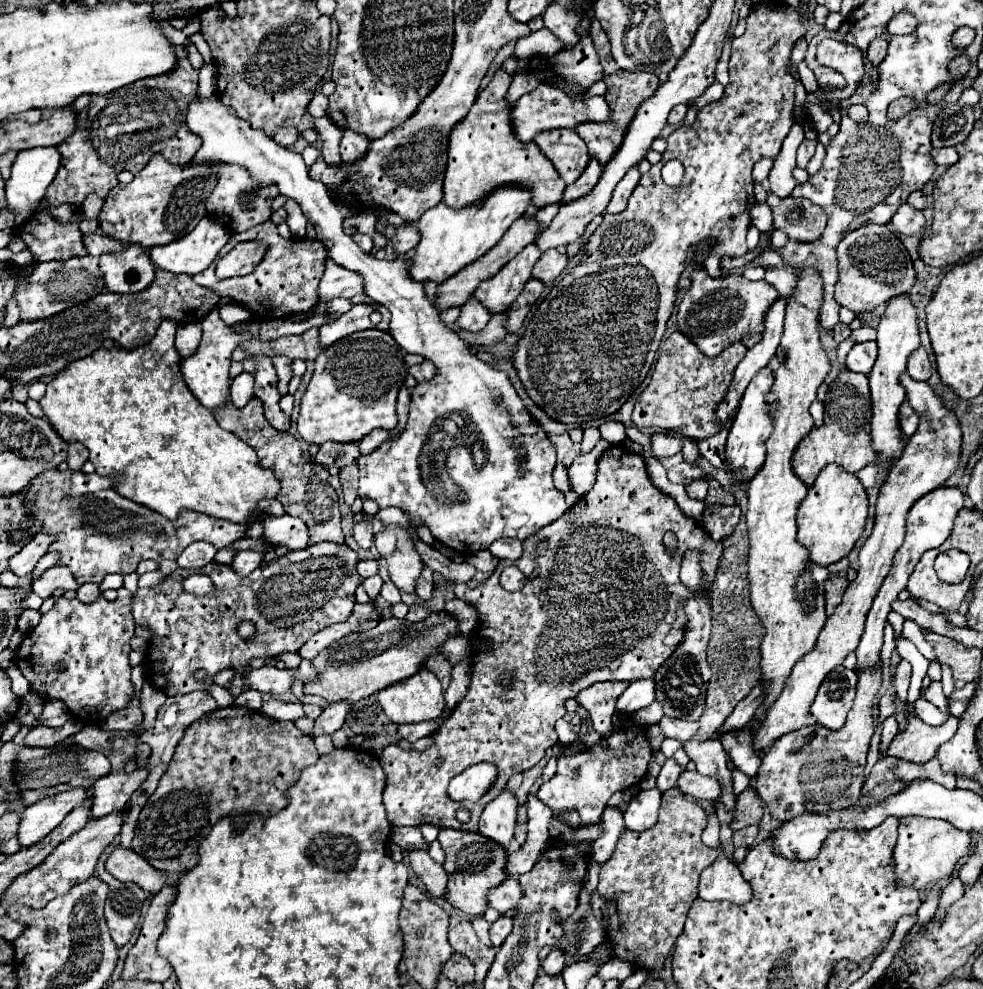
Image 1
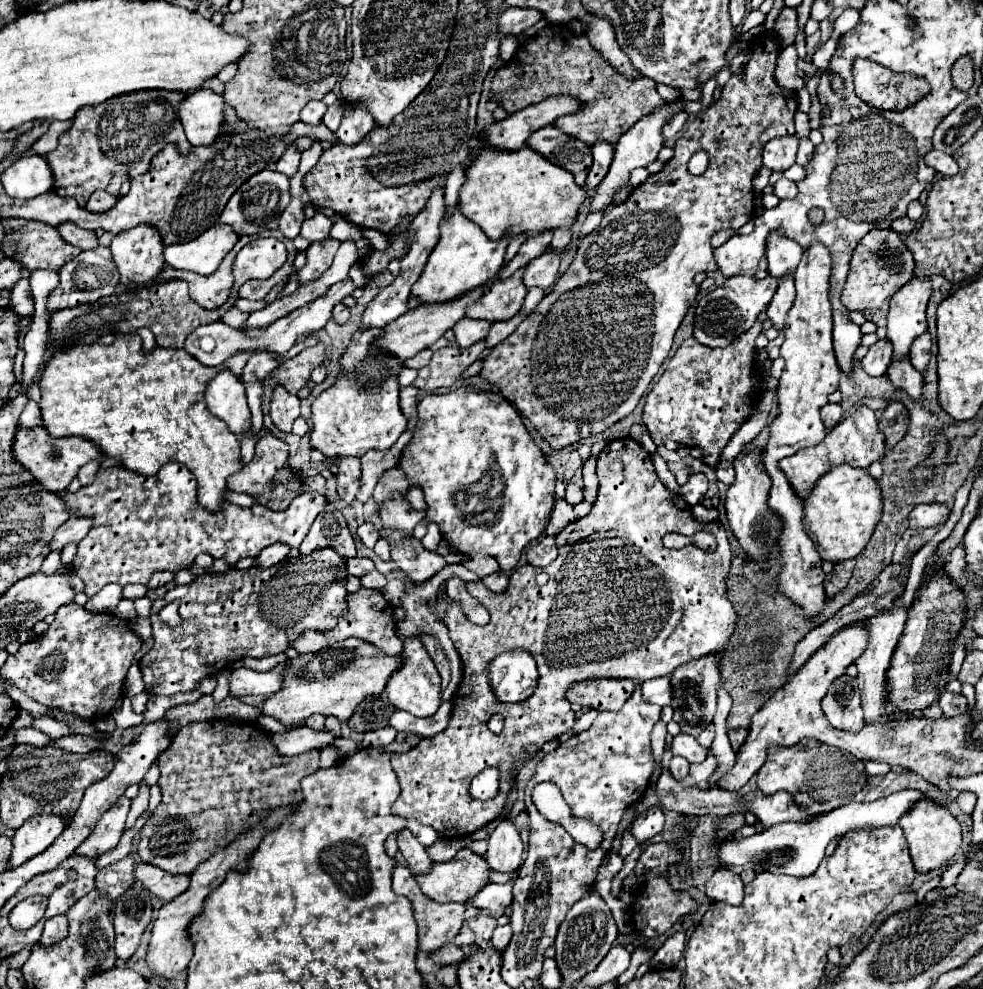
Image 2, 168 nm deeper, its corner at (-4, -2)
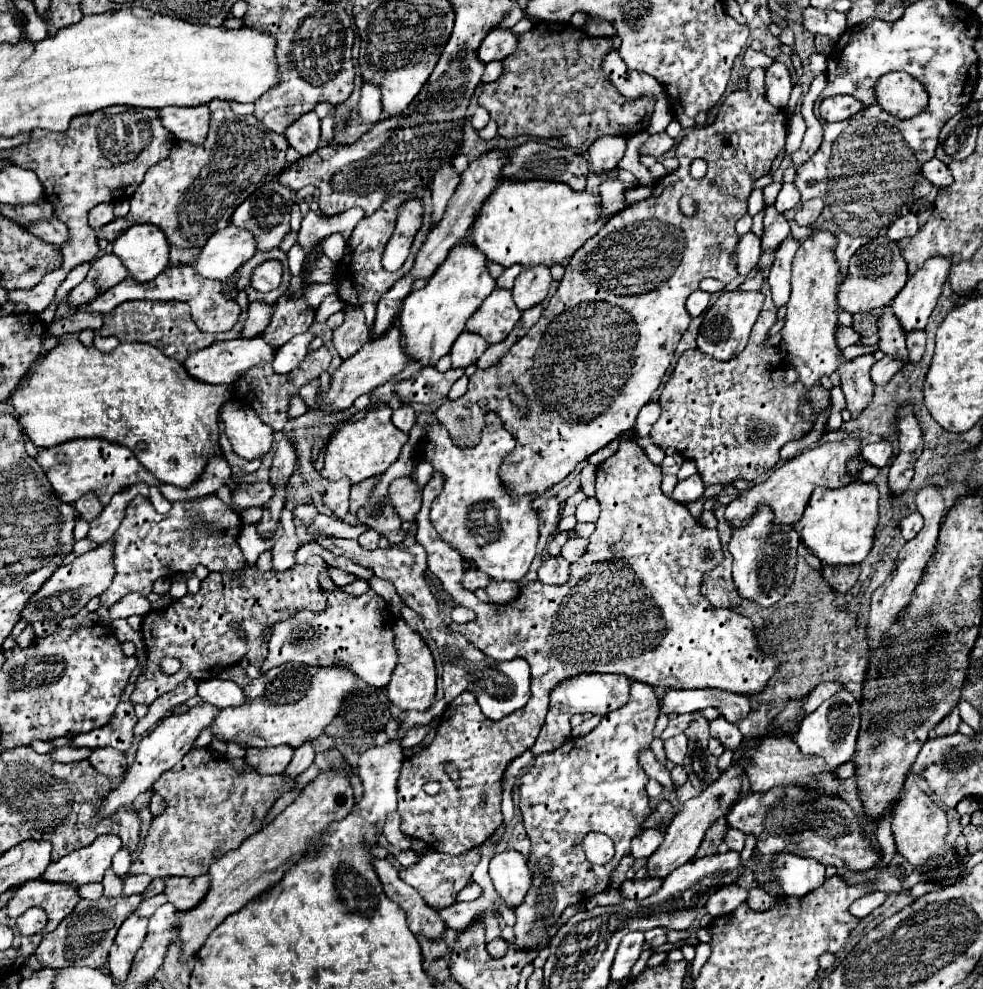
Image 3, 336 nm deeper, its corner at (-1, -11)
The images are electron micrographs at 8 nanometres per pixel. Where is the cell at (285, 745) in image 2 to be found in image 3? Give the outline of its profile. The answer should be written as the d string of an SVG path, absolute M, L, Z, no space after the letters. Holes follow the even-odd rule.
M281 745L281 747L265 747L265 749L247 749L245 761L253 765L259 773L265 775L275 775L275 773L285 773L291 757L293 757L293 747Z

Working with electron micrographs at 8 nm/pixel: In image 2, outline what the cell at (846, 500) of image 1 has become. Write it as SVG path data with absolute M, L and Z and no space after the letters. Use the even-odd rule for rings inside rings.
M848 464L832 468L824 474L804 502L804 522L808 536L816 542L822 560L842 562L856 558L868 544L876 524L880 522L882 494L868 470L850 468Z

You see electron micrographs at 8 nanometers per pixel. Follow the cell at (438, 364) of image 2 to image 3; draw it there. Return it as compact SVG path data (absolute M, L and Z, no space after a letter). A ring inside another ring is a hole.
M423 367L411 379L397 385L395 393L403 403L435 403L447 397L451 385L463 375L463 369L449 369L445 373L435 367Z

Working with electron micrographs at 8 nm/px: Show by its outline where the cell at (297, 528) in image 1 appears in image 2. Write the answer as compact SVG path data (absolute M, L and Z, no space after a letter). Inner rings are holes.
M168 462L156 476L142 476L126 468L106 468L96 474L94 484L80 488L78 494L64 492L62 500L66 508L74 516L88 516L94 520L94 528L88 532L84 540L78 544L78 554L74 558L76 574L86 584L86 596L94 596L110 582L120 586L126 584L148 584L150 576L158 570L178 572L188 568L200 552L210 554L212 558L224 558L230 564L236 564L240 558L258 556L266 546L274 542L286 542L290 548L298 548L306 538L312 522L324 510L328 500L318 492L304 492L296 496L290 506L282 512L272 510L262 504L254 504L252 508L242 508L236 504L226 504L220 512L208 512L196 504L196 480L180 462Z

